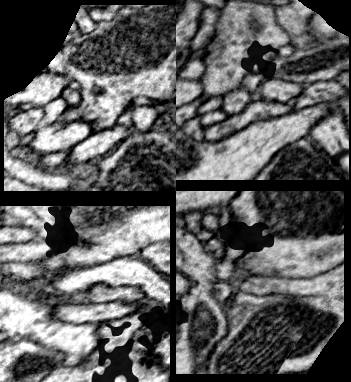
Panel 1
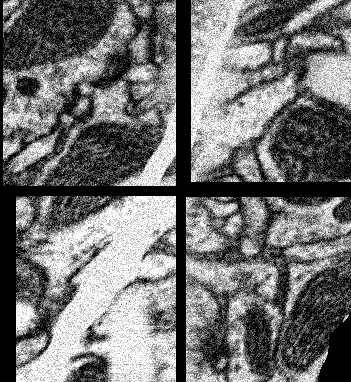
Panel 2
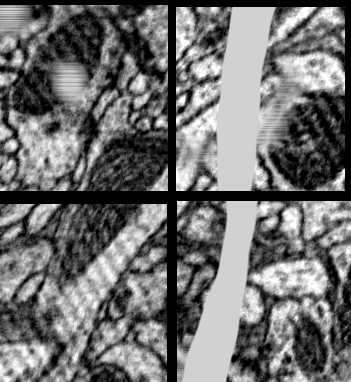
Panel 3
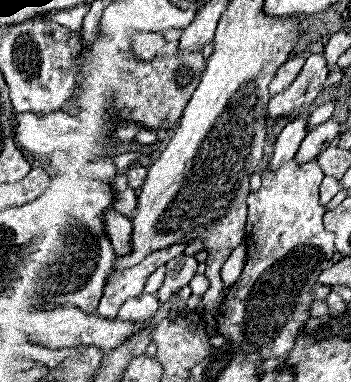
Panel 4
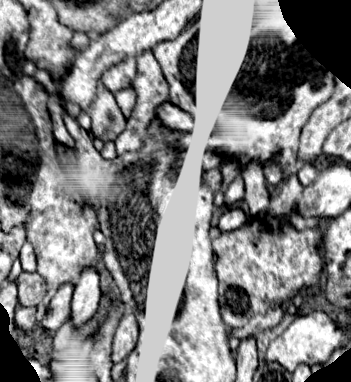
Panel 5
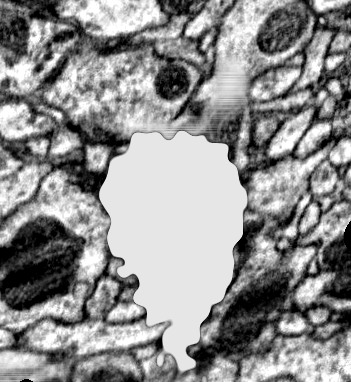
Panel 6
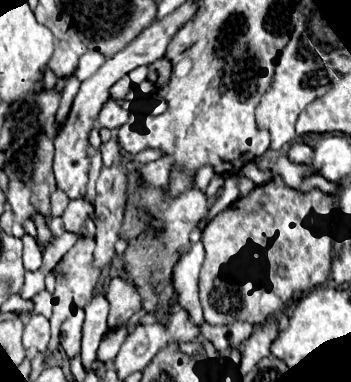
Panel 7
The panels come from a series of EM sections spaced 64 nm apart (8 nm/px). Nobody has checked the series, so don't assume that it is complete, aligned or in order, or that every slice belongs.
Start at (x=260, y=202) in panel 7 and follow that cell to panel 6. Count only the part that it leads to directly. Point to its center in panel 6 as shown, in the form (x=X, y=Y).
(x=114, y=97)

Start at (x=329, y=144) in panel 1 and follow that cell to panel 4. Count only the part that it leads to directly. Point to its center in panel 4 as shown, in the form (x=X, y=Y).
(x=67, y=326)

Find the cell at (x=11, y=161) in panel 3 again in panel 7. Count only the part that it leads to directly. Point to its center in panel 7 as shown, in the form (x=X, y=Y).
(x=31, y=254)

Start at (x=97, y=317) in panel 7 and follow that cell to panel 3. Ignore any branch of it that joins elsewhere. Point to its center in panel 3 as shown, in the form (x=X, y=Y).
(x=40, y=214)

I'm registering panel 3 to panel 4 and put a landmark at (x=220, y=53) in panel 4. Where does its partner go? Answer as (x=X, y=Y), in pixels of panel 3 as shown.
(x=87, y=317)

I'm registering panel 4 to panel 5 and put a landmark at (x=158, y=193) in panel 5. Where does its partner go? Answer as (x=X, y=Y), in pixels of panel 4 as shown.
(x=177, y=186)

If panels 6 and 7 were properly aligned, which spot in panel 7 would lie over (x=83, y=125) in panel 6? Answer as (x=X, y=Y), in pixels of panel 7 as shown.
(x=273, y=202)

